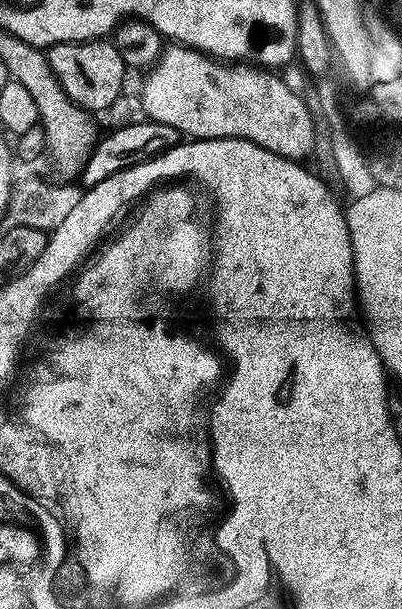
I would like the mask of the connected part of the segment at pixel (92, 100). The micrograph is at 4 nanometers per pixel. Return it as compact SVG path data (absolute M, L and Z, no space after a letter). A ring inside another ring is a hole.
M93 40L91 42L60 42L57 46L47 47L48 63L66 96L70 96L72 102L79 104L82 109L89 112L96 110L108 110L120 98L124 90L124 72L126 65L119 48L112 40Z

